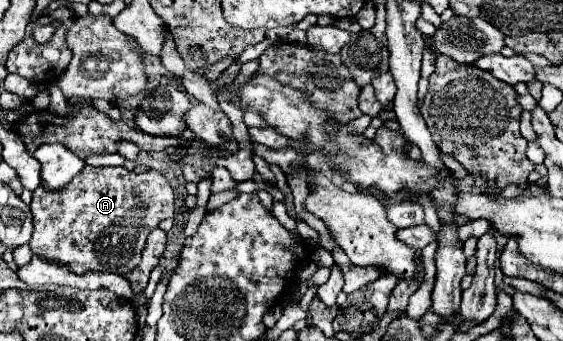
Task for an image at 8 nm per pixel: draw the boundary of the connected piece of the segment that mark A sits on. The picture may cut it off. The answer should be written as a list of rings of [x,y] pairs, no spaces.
[[[86,165],[62,191],[48,193],[38,187],[32,193],[32,215],[34,215],[34,235],[30,247],[34,255],[42,255],[50,261],[66,265],[70,271],[82,275],[86,271],[108,271],[108,273],[130,273],[146,243],[146,237],[160,221],[175,216],[174,192],[168,179],[158,171],[134,173],[126,167],[92,167]]]

